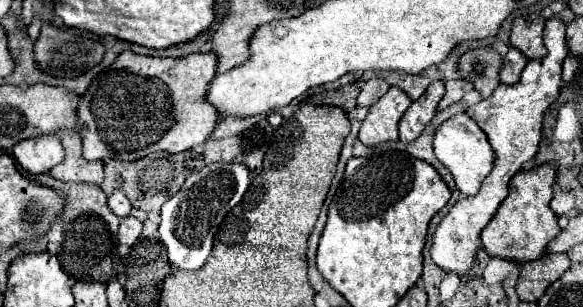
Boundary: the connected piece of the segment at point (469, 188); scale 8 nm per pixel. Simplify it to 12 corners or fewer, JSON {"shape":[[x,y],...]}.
{"shape":[[466,111],[434,133],[436,157],[462,195],[494,165],[488,137]]}

